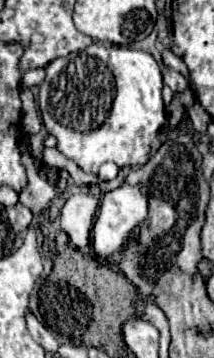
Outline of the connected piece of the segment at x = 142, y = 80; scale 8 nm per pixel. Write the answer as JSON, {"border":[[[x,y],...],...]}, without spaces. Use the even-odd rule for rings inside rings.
{"border":[[[93,44],[81,52],[53,60],[45,66],[45,80],[39,86],[39,108],[49,134],[57,138],[57,150],[73,160],[83,172],[97,174],[105,162],[115,162],[119,168],[137,168],[149,162],[151,144],[157,140],[167,114],[162,99],[163,76],[160,66],[149,52]]]}

